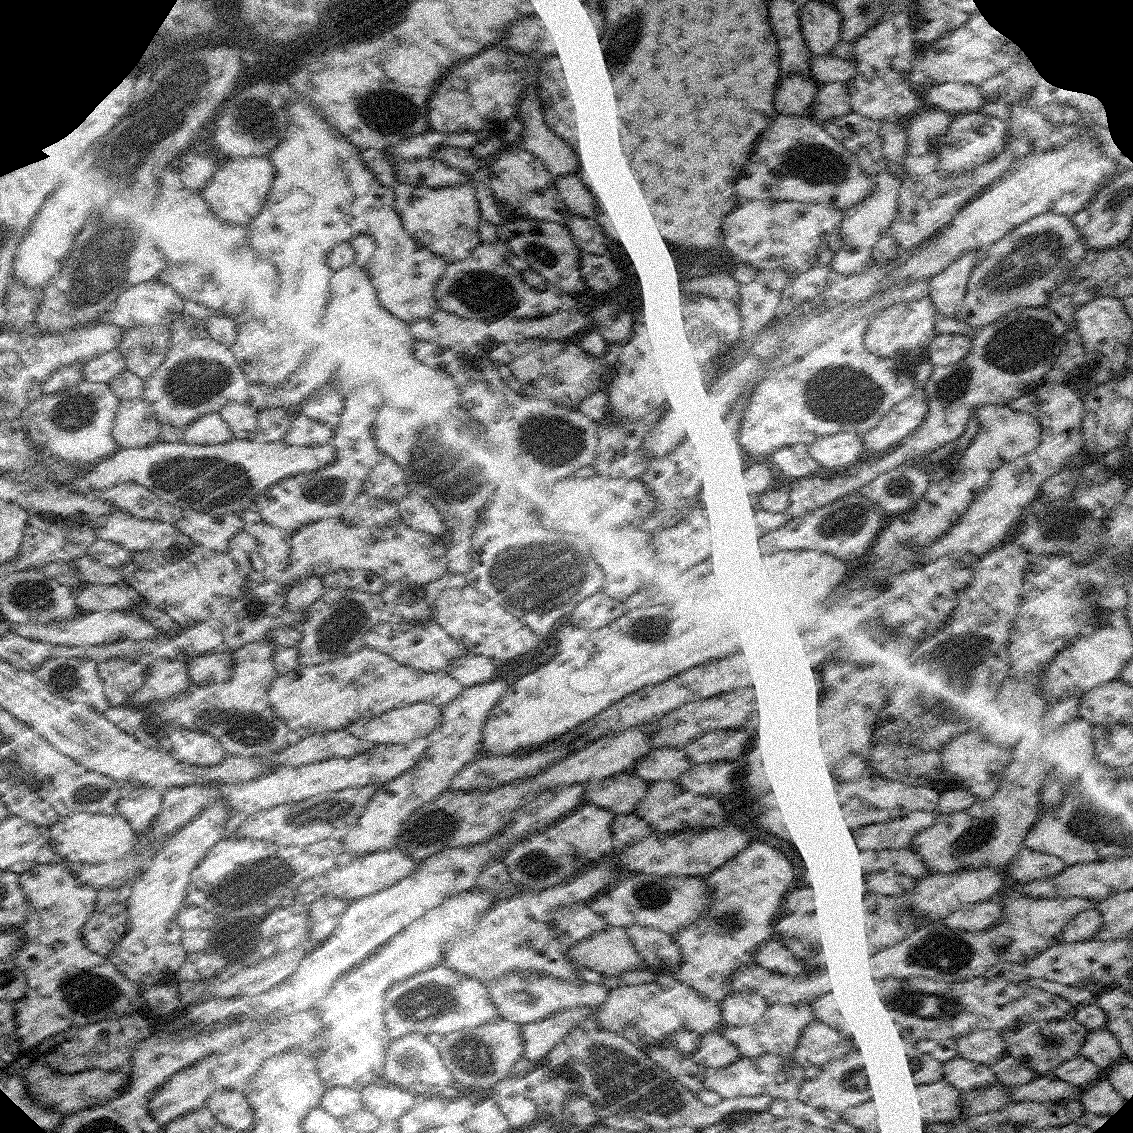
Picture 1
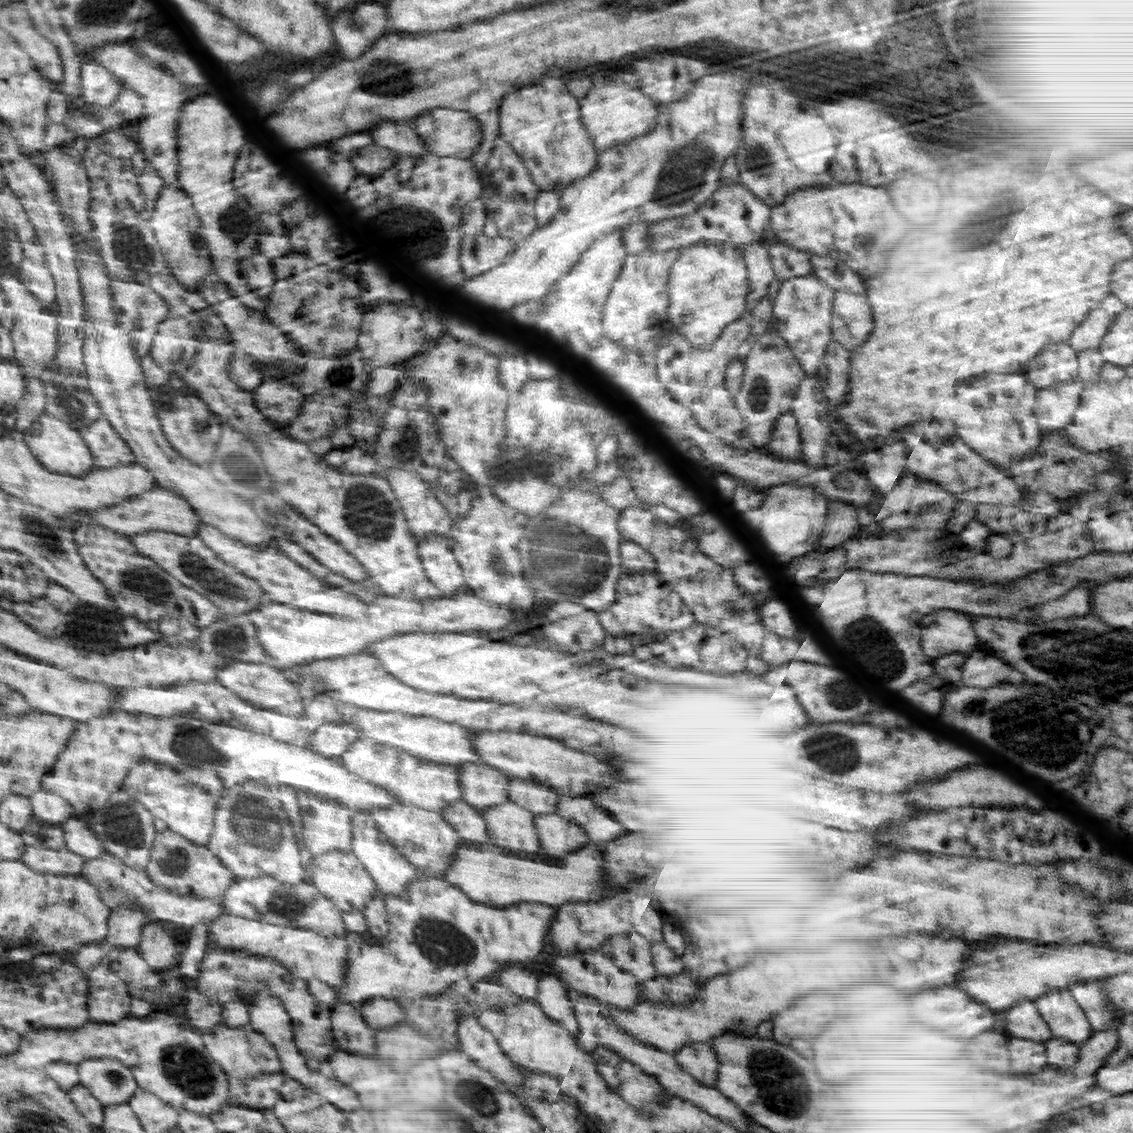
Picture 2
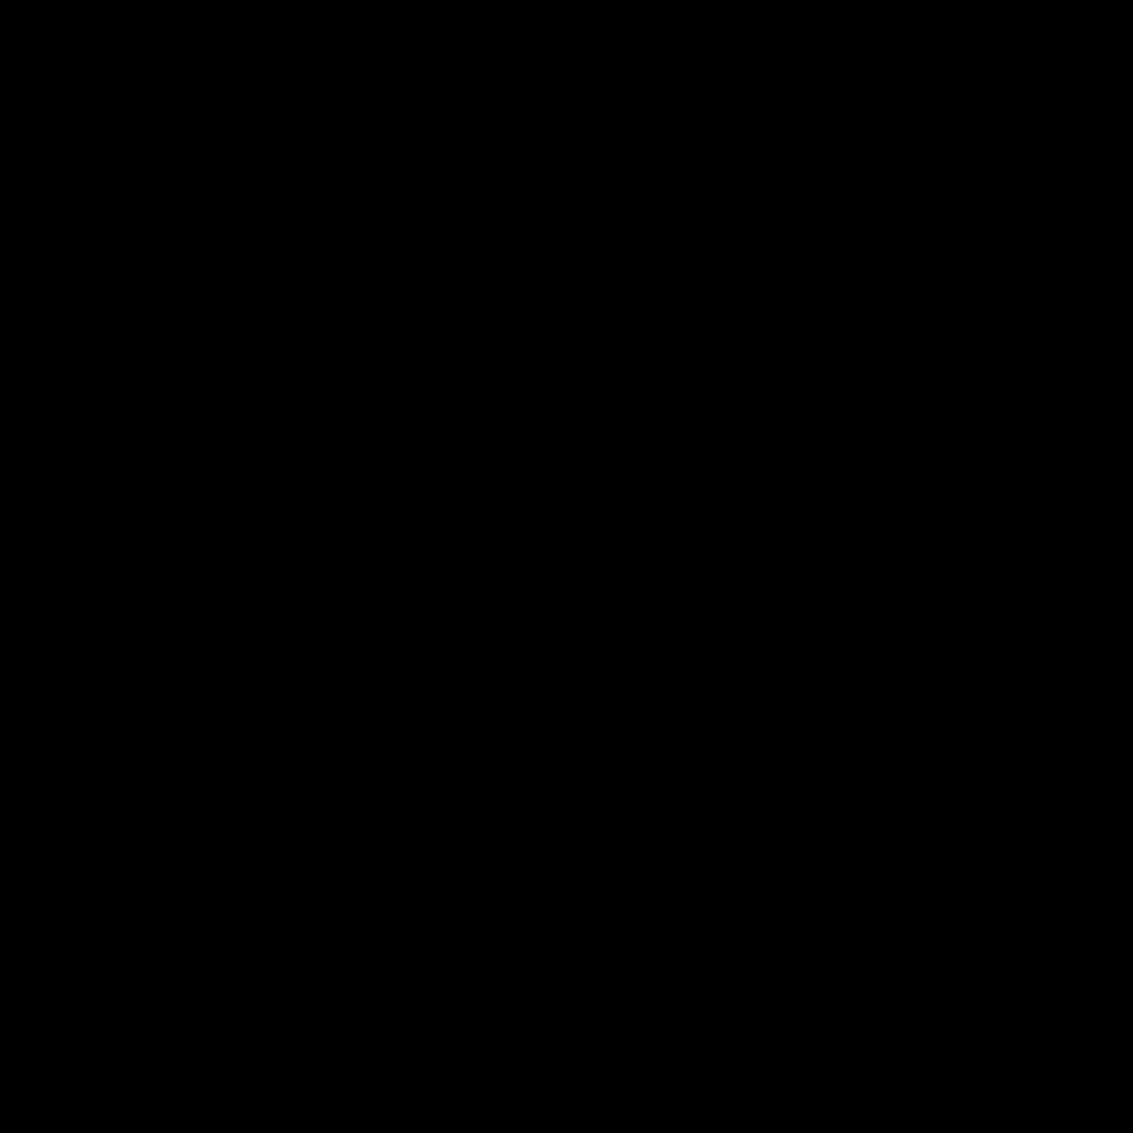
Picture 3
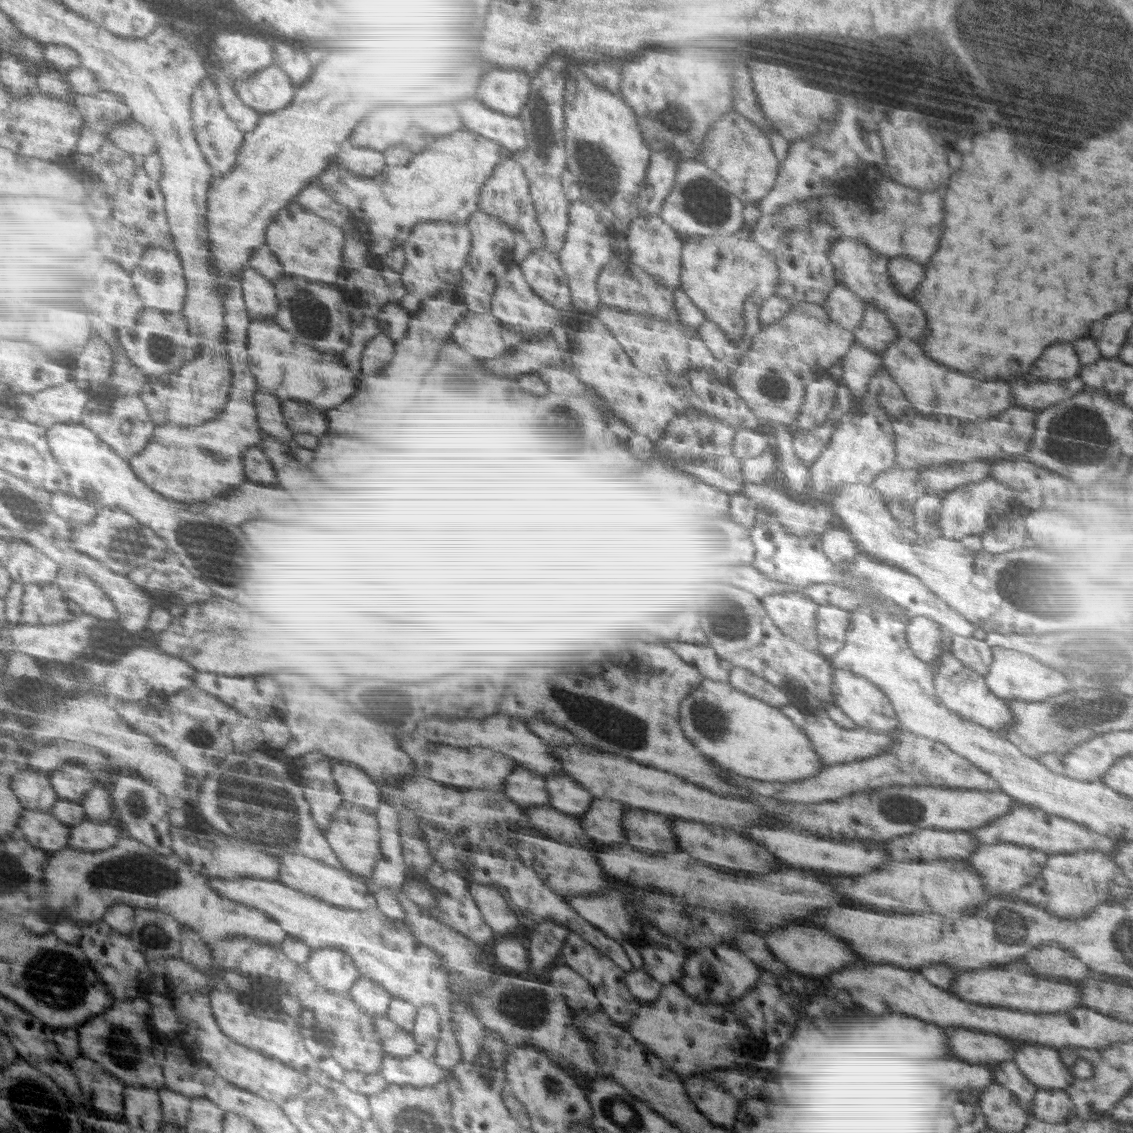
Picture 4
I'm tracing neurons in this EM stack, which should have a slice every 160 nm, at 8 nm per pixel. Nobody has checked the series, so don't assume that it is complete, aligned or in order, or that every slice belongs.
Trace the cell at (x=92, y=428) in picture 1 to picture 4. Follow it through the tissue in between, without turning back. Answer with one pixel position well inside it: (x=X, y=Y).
(x=388, y=127)

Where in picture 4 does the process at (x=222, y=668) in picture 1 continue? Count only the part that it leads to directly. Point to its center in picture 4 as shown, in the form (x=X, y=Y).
(x=302, y=419)

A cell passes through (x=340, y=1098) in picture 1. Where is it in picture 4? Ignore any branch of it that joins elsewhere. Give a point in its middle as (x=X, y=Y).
(x=73, y=783)

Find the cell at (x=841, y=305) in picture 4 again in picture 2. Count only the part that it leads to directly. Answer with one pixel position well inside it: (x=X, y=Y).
(x=802, y=307)

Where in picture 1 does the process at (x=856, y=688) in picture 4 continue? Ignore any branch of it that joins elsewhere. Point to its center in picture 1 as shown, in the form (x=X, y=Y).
(x=845, y=447)

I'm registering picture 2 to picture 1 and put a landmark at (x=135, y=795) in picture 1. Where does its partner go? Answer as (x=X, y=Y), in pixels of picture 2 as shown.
(x=107, y=441)

